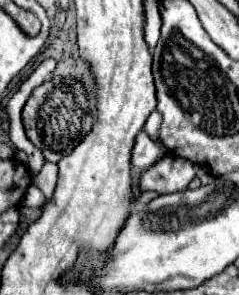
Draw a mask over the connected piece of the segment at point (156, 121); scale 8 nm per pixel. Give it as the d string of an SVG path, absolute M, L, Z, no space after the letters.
M154 111L154 113L148 117L148 121L146 121L146 125L144 125L144 131L150 133L150 137L154 137L156 141L160 141L160 139L158 139L158 127L160 127L160 113Z

